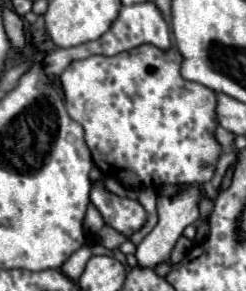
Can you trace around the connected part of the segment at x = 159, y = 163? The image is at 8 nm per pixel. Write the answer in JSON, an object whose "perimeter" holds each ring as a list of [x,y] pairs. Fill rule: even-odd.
{"perimeter":[[[141,45],[113,57],[91,55],[71,63],[61,73],[65,107],[71,119],[85,129],[85,141],[95,165],[103,175],[113,177],[127,189],[157,189],[161,185],[201,185],[211,181],[221,145],[215,139],[217,97],[215,91],[181,77],[181,53],[175,47],[167,51],[155,45]]]}

